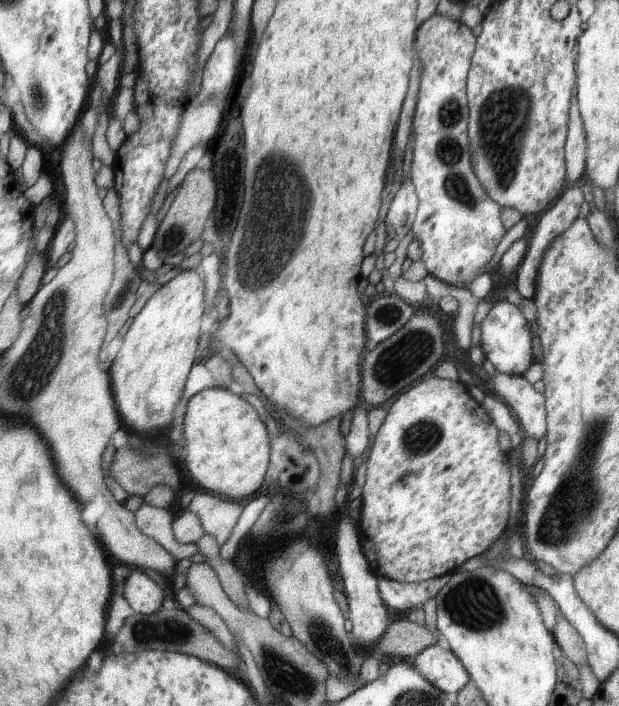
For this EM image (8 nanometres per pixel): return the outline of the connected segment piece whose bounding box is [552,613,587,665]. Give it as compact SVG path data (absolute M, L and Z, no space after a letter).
M559 613L556 618L556 626L552 630L556 644L560 646L560 652L564 654L574 665L587 663L587 653L580 634L576 628Z

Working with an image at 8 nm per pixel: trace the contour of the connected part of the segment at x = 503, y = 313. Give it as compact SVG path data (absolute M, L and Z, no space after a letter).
M500 300L493 304L484 322L479 324L482 333L482 344L486 360L494 365L494 369L501 374L525 374L532 364L532 336L526 324L524 314L510 302Z

